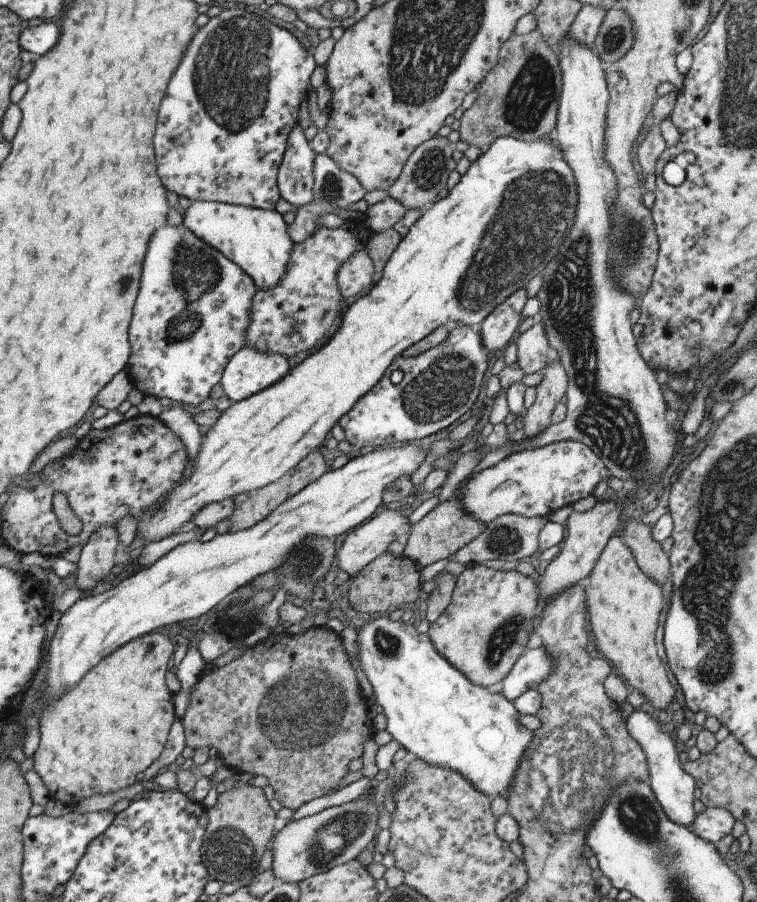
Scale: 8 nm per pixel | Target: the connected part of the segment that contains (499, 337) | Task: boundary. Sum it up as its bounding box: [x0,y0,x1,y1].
[478,288,527,354]

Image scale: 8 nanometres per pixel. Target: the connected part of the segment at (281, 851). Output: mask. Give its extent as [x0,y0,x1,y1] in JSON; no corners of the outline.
[269,788,380,885]

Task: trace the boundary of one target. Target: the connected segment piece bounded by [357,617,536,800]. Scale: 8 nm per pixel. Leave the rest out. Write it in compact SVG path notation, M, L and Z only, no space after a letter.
M381 617L357 631L361 669L376 693L376 705L383 708L387 718L386 730L400 746L414 758L457 771L482 794L492 799L501 796L508 800L509 789L513 785L521 760L532 739L536 737L536 731L521 723L521 714L516 710L513 701L496 689L468 680L465 674L437 651L429 635L421 634L413 625L406 625L401 620L392 622L389 617Z

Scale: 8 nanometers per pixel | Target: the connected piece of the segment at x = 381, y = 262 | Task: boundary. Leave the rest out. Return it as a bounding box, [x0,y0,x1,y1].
[366,228,402,281]

